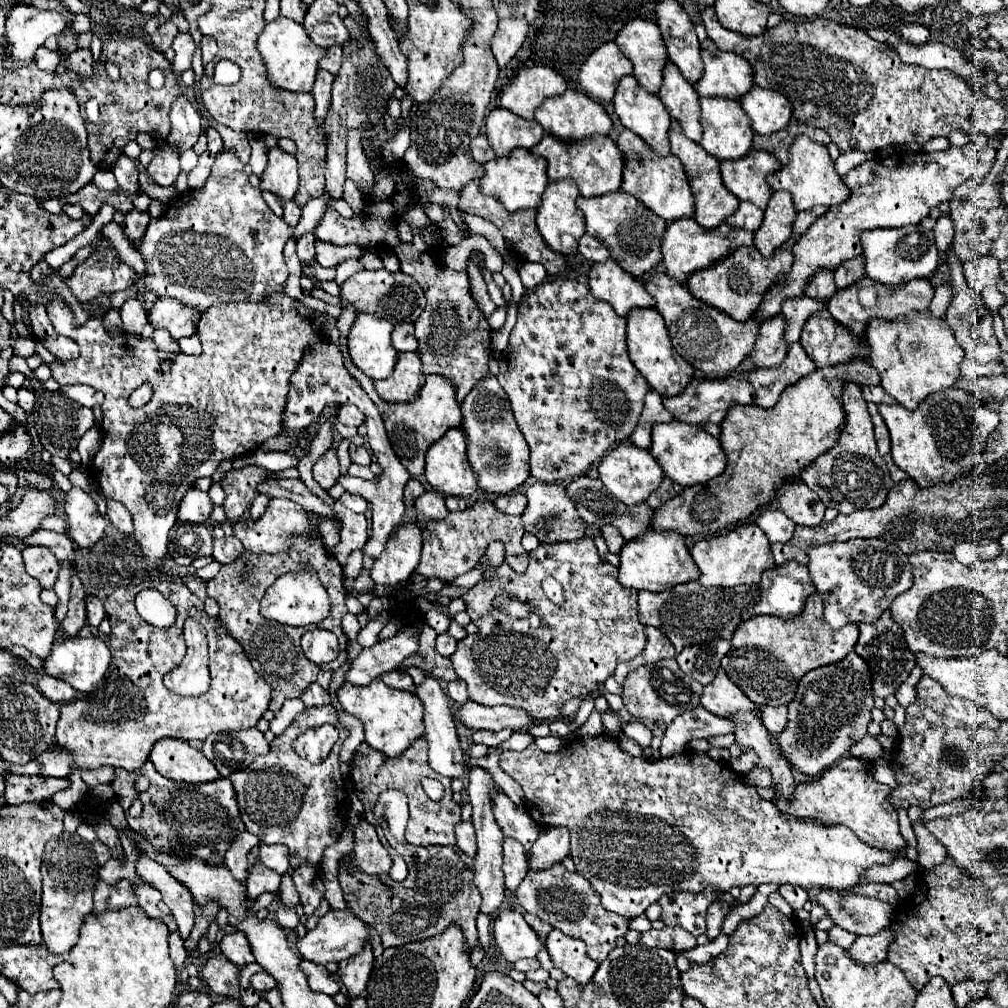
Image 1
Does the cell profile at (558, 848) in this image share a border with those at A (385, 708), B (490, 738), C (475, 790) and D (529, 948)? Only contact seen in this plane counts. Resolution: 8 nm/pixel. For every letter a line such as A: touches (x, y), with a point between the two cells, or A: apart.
A: apart
B: apart
C: apart
D: apart

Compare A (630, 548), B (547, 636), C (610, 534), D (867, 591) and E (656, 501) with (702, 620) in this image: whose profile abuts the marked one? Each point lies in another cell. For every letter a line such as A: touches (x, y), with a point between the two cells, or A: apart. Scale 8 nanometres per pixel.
A: touches (668, 589)
B: touches (637, 611)
C: apart
D: touches (811, 578)
E: apart

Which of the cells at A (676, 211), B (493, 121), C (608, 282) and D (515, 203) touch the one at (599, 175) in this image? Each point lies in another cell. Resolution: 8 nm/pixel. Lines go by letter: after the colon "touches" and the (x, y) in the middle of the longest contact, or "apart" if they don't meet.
A: touches (623, 163)
B: touches (537, 142)
C: apart
D: touches (545, 161)

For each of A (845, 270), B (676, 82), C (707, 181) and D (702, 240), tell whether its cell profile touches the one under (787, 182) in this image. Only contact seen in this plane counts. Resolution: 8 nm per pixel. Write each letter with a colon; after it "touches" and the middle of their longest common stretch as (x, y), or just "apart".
A: apart
B: apart
C: apart
D: apart

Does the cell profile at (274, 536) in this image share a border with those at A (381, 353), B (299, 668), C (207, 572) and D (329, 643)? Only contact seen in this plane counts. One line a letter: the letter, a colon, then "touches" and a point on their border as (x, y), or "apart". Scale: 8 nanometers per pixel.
A: apart
B: touches (257, 553)
C: apart
D: apart

